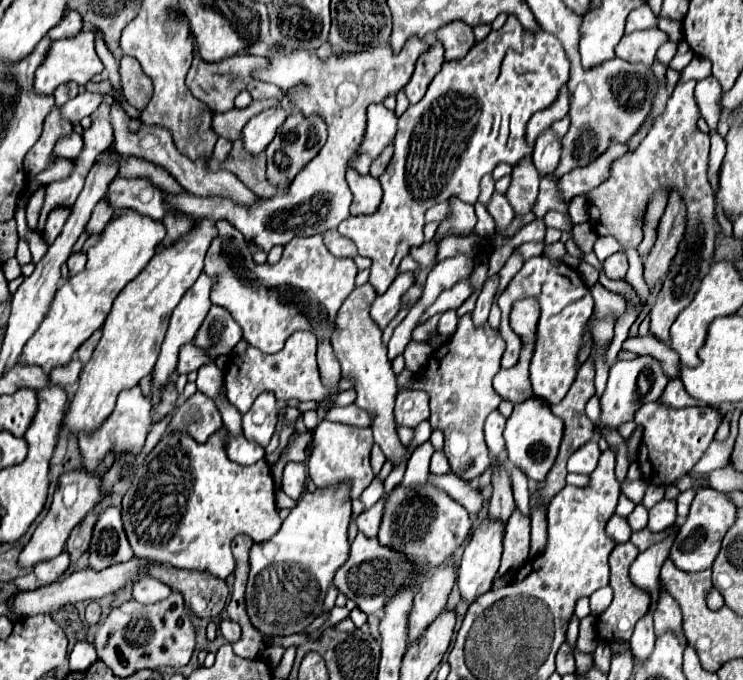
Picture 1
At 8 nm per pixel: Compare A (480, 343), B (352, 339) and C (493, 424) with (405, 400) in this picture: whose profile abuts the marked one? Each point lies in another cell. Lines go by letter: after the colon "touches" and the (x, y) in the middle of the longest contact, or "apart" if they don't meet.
A: touches (428, 397)
B: touches (393, 409)
C: apart

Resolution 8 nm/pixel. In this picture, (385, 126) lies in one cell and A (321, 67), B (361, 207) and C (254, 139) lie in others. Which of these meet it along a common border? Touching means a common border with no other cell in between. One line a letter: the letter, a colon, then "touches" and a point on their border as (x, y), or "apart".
A: touches (364, 132)
B: touches (358, 171)
C: apart

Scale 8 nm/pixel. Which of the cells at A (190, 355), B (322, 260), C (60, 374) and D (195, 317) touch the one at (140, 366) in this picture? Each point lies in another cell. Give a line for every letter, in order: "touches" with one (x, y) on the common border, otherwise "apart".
A: apart
B: touches (209, 245)
C: touches (80, 373)
D: touches (169, 320)

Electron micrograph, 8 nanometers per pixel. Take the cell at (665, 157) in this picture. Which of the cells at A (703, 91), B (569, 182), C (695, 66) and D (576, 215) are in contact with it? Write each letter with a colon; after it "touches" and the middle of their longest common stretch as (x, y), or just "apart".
A: touches (695, 100)
B: touches (609, 174)
C: touches (688, 79)
D: touches (588, 207)

